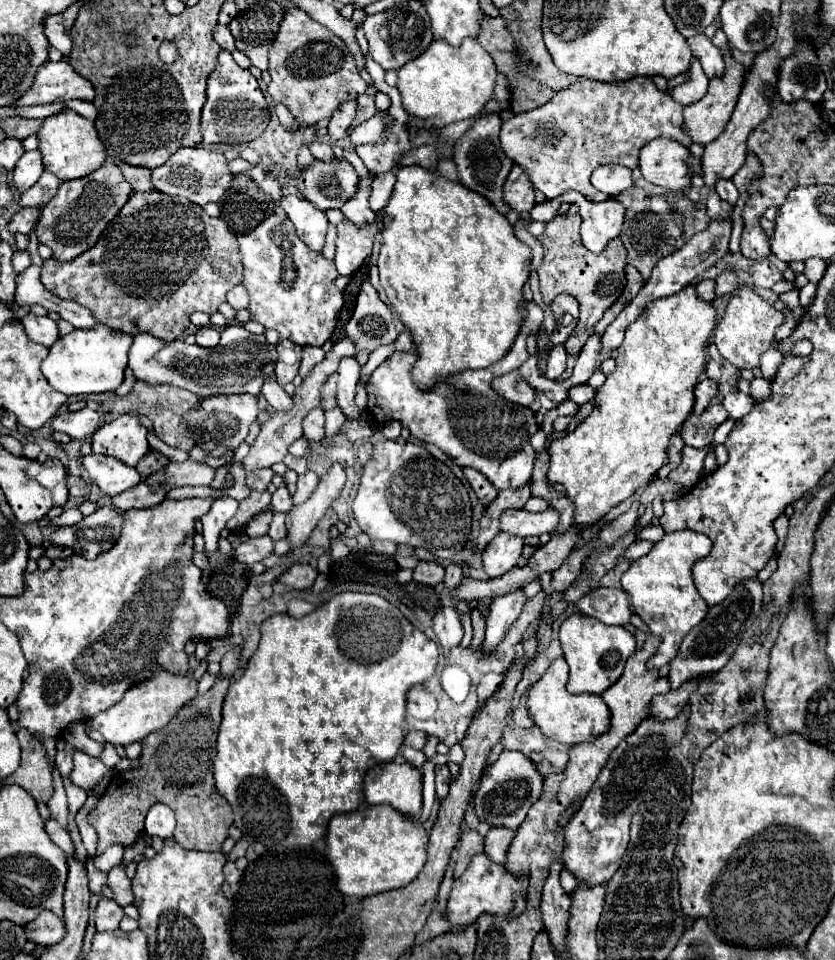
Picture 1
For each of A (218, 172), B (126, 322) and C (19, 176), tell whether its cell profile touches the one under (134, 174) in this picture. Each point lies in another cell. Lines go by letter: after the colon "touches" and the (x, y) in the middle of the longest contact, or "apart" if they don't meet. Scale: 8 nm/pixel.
A: touches (150, 179)
B: touches (142, 191)
C: apart

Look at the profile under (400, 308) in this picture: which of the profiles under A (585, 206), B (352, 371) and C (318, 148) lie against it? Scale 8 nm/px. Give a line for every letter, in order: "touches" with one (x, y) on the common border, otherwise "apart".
A: apart
B: apart
C: apart

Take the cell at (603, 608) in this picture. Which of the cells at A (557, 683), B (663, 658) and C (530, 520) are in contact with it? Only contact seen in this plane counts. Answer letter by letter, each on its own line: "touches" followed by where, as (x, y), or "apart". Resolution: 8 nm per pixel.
A: apart
B: touches (628, 598)
C: apart

